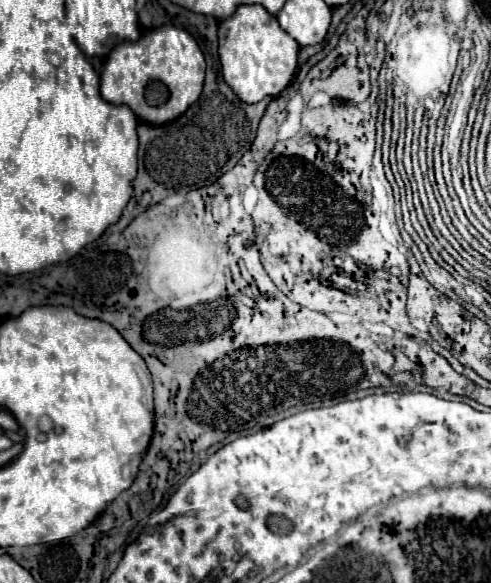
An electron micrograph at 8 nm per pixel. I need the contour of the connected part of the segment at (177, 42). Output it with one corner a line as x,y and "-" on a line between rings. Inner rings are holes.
161,26
153,32
147,32
145,38
141,36
137,42
119,44
111,50
109,62
105,64
101,72
101,96
115,104
115,106
129,106
141,120
149,124
165,124
167,120
175,120
175,116
181,116
201,94
205,78
205,58
195,42
195,38
175,26

